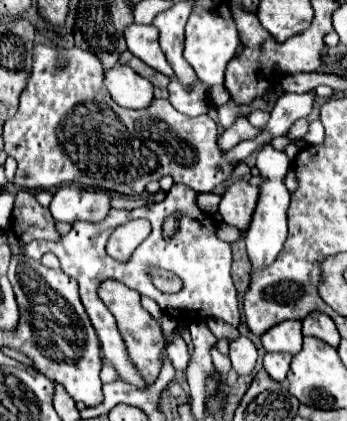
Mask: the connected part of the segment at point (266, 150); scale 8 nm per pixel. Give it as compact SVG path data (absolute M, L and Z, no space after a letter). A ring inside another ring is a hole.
M268 142L258 152L256 168L260 170L260 176L264 178L264 182L260 184L258 204L256 204L256 210L252 214L250 228L246 232L246 248L248 248L248 256L252 260L254 270L262 270L268 264L272 264L272 260L278 256L278 252L286 240L286 212L290 206L290 192L284 186L284 176L290 168L290 160L288 160L284 150L272 148L272 144Z

